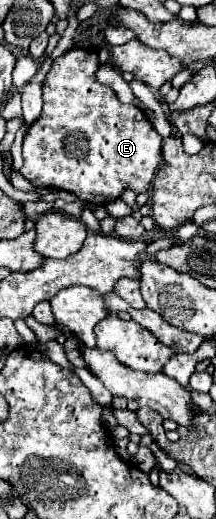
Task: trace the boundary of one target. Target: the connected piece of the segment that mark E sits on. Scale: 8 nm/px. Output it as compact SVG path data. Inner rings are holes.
M73 47L57 57L43 83L43 111L41 117L29 127L23 139L23 167L21 175L37 187L53 187L75 193L81 201L91 205L105 205L117 199L127 187L135 193L147 191L155 169L161 159L163 137L153 129L145 113L135 105L125 105L117 99L115 91L97 83L95 71L99 67L95 49Z

